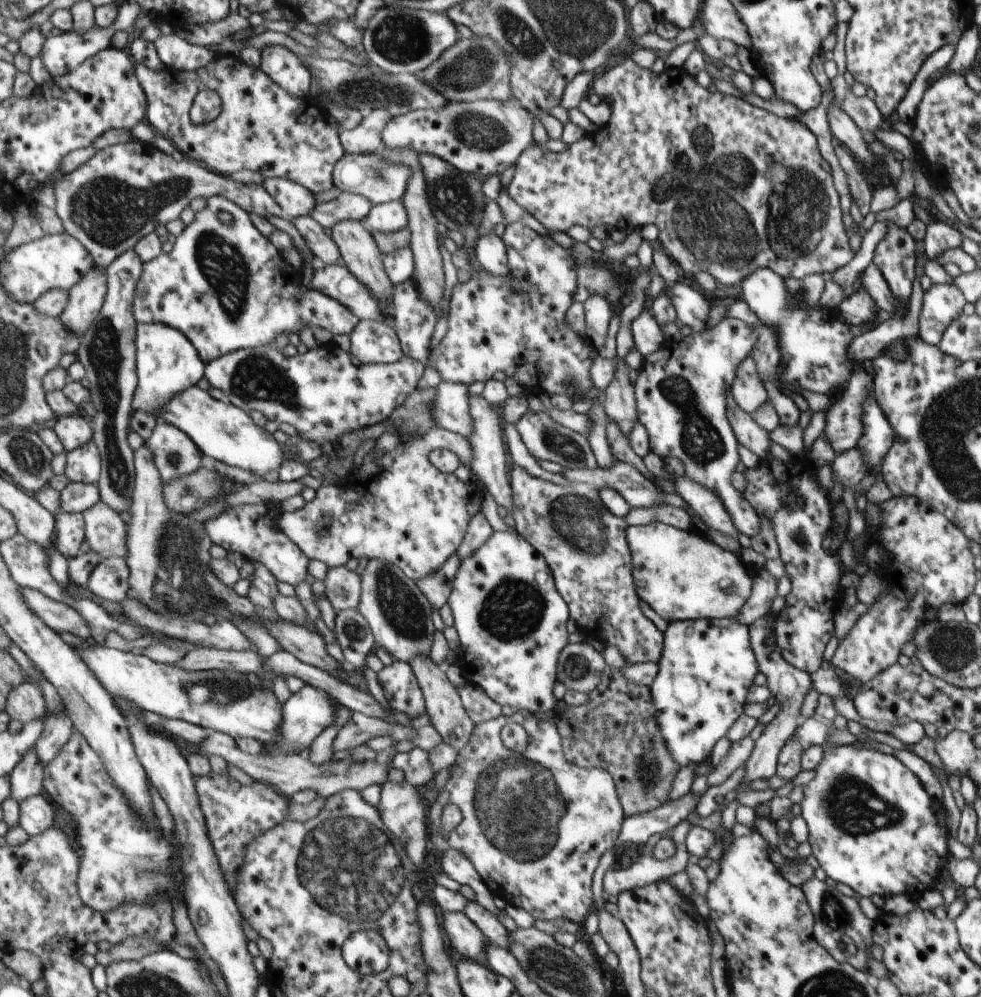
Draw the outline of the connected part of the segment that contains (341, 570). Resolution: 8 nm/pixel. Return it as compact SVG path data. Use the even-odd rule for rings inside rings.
M346 566L329 567L323 580L326 596L337 612L352 610L360 604L362 578Z

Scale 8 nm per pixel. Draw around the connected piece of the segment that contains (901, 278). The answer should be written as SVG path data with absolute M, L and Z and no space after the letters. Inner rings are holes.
M887 222L886 237L876 246L873 262L889 285L896 301L908 303L914 284L914 240L912 236Z

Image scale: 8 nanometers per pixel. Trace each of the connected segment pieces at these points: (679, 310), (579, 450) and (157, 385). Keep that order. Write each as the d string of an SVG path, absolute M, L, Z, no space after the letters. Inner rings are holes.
M676 282L675 285L666 285L662 292L670 300L680 325L690 326L696 333L709 329L704 322L712 306L709 307L710 303L698 290Z
M529 410L518 420L515 428L534 459L554 462L565 469L595 470L598 466L594 450L592 450L585 436L556 423L547 412L536 413Z
M140 323L138 326L139 388L135 393L134 410L153 415L158 422L163 411L181 393L196 387L206 377L208 364L204 363L195 343L182 330L165 323Z

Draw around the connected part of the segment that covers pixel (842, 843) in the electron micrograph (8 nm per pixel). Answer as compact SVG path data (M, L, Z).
M824 744L822 748L822 761L815 767L816 774L814 774L814 778L806 786L803 786L804 798L800 802L800 808L802 809L800 817L808 826L809 838L807 842L811 845L814 858L820 863L820 867L826 875L834 882L849 886L861 897L872 897L874 894L878 894L878 896L888 898L903 894L917 900L938 880L940 870L946 866L946 858L948 858L948 846L946 846L946 842L948 842L948 830L946 830L947 812L943 812L944 816L942 816L942 813L938 814L937 804L934 804L932 798L926 794L926 790L920 784L920 780L893 755L888 756L888 754L882 754L882 752L870 748L854 748L853 745L830 748L830 746Z

